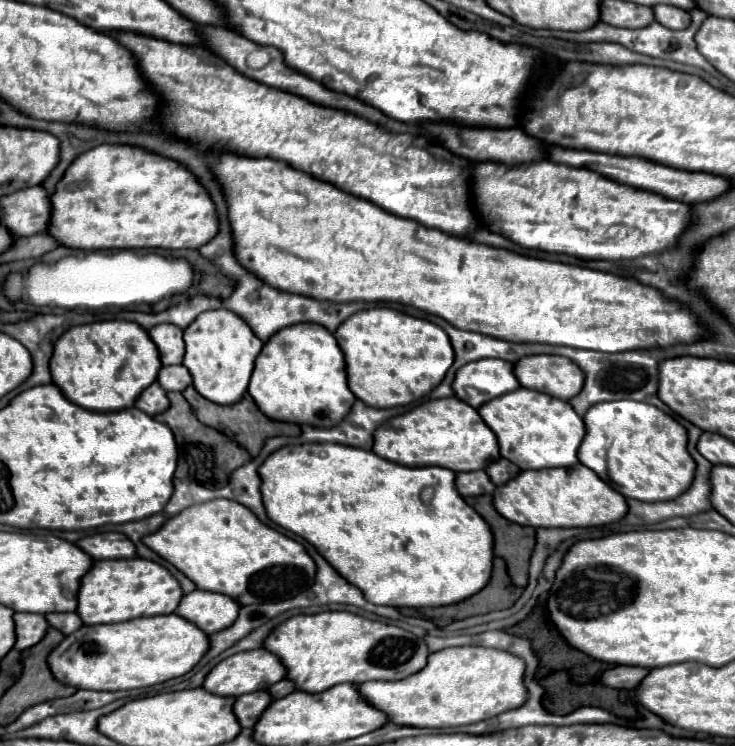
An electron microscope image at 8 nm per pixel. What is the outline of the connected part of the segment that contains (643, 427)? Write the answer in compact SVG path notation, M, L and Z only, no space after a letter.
M601 402L583 418L585 438L579 446L579 462L597 476L607 474L617 492L641 502L673 500L693 480L695 462L687 452L685 428L663 410L643 402Z

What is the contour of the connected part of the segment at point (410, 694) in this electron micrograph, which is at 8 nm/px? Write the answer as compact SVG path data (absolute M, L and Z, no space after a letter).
M459 646L459 648L447 648L429 654L427 666L419 674L411 674L399 682L363 682L357 686L357 690L373 708L387 714L387 720L393 724L417 726L417 728L425 728L425 726L453 728L453 726L475 724L521 706L527 696L523 686L523 670L525 670L523 660L503 650L481 648L481 646Z

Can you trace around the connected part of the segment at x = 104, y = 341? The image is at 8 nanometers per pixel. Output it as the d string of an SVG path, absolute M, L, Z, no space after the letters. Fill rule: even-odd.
M109 320L69 328L55 342L49 368L53 384L71 402L87 410L109 412L131 408L141 392L157 380L161 360L145 328L127 320Z

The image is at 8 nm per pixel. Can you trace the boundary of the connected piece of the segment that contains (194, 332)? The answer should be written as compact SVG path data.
M225 308L207 310L185 328L183 338L185 338L183 366L187 366L187 370L191 372L193 386L215 404L239 402L247 392L253 362L263 346L263 342L257 336L253 336L251 328L239 316L235 316L235 312L229 312Z

